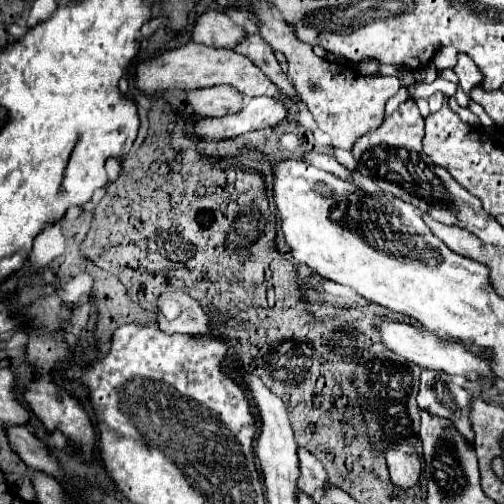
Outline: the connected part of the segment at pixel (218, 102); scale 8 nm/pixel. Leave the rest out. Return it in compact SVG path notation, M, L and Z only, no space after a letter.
M215 85L187 93L187 103L195 113L205 117L225 117L241 111L243 95L229 85Z

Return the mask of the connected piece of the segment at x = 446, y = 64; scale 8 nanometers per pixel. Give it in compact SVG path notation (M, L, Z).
M443 47L443 49L439 49L437 55L435 55L435 59L433 59L437 71L441 73L441 71L445 71L445 69L453 69L455 63L457 63L457 53L459 53L459 51L453 49L453 47Z

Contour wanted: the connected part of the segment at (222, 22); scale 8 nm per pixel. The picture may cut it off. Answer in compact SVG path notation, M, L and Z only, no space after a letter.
M221 11L203 13L193 29L195 43L203 43L209 47L223 47L223 49L237 47L243 39L247 39L247 35L249 33L243 25L237 25Z

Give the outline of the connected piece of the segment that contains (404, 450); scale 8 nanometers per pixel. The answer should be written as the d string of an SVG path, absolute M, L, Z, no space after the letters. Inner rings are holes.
M395 445L385 451L385 459L387 459L391 481L397 487L409 489L419 481L421 461L413 445Z

